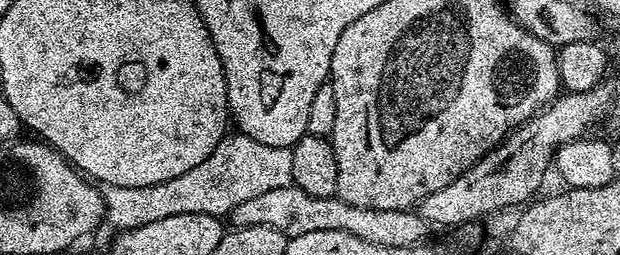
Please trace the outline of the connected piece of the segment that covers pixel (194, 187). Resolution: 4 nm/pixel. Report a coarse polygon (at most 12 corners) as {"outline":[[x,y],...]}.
{"outline":[[238,131],[177,179],[103,185],[105,221],[226,218],[293,184],[293,155]]}

